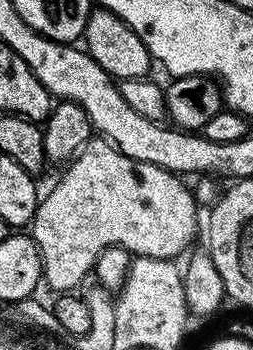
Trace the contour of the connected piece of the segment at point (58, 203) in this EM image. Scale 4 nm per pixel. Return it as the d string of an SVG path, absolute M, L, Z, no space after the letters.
M93 137L76 152L74 158L63 168L64 176L57 181L52 187L49 195L45 194L41 198L40 204L36 206L36 212L30 224L30 234L32 240L38 245L40 256L42 257L42 276L43 282L48 283L48 287L55 293L72 293L77 290L76 286L83 281L84 278L93 274L98 257L106 249L111 247L121 247L126 249L133 256L144 256L146 258L158 258L166 260L175 260L176 255L180 255L192 242L196 239L196 209L198 202L195 194L187 187L185 180L181 176L173 175L166 169L158 169L158 165L146 165L142 161L134 161L130 157L126 157L117 147L109 143L103 137Z

